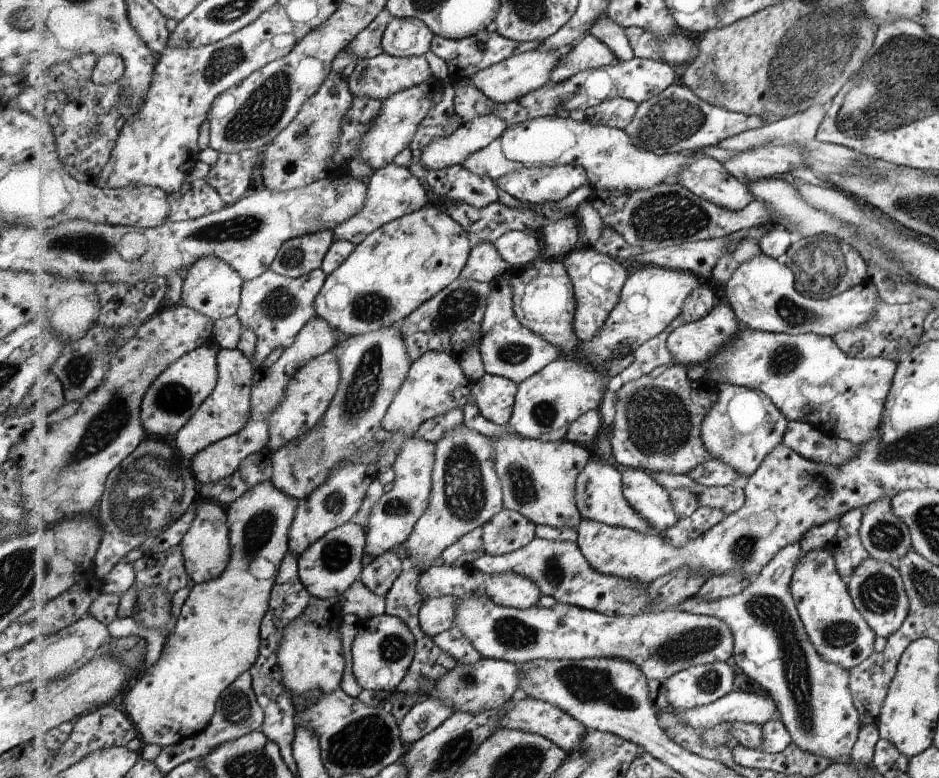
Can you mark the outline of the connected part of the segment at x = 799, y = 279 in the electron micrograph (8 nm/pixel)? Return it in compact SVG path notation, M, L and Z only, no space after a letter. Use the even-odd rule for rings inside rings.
M815 235L795 238L783 262L795 272L795 288L809 298L830 299L869 280L866 260L837 236Z

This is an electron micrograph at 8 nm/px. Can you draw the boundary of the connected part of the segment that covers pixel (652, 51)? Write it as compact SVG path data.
M626 27L625 34L637 57L665 61L679 70L693 64L699 54L699 43L683 34L659 38L651 30L639 27Z

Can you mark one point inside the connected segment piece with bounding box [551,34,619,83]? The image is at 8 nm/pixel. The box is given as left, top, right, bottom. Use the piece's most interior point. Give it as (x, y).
(591, 53)

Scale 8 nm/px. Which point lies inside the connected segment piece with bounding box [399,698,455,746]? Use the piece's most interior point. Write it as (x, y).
(426, 716)

